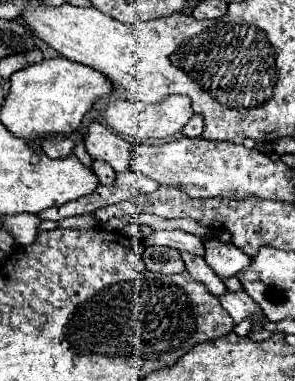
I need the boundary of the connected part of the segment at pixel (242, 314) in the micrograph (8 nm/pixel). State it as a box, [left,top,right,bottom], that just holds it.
[220,292,266,332]

